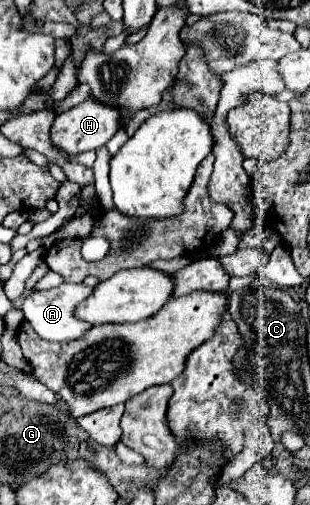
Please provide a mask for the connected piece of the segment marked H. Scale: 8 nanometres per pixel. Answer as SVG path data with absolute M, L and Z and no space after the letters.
M92 95L82 101L80 105L56 115L54 119L54 125L52 125L52 141L62 147L64 151L68 151L70 155L78 155L78 153L84 153L84 151L90 151L90 149L98 149L102 145L108 143L108 139L124 125L124 109L118 109L118 107L110 107L110 105L104 105L104 103L98 103L98 99L94 99Z

